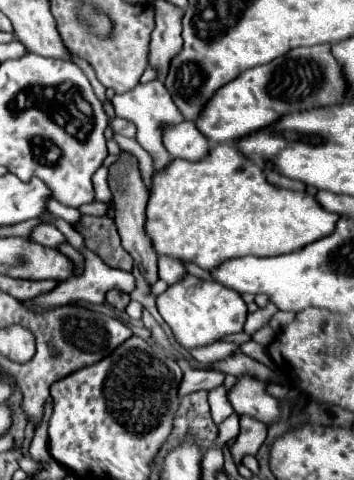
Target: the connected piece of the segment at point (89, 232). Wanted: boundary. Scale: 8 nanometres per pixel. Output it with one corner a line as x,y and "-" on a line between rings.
84,215
78,229
76,229
84,241
86,241
86,247
92,249
96,255
100,257
128,257
128,253
122,249
120,245
120,237
118,237
118,231
116,231
116,223
108,217
88,217

